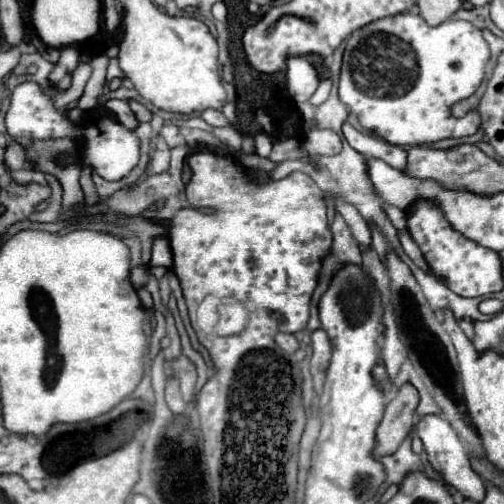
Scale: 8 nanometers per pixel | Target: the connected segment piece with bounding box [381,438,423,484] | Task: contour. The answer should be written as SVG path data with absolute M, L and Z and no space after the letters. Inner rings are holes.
M407 438L395 454L381 458L381 464L387 474L387 478L385 478L387 484L399 484L407 472L423 468L419 456L411 450L411 438Z

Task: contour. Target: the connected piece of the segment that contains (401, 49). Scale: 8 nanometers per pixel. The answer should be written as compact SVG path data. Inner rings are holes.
M403 12L403 14L395 14L395 16L387 16L387 18L381 18L381 20L375 20L375 22L369 22L367 26L359 28L357 32L353 32L349 38L347 38L347 44L345 44L345 52L343 52L343 66L341 66L341 76L339 76L339 98L343 104L347 104L347 108L351 112L357 114L357 120L363 128L367 128L369 132L377 134L379 138L383 138L385 142L393 144L393 146L419 146L419 144L433 144L433 142L439 142L439 140L445 140L445 138L463 138L463 136L471 136L479 130L479 112L473 110L469 114L465 114L463 118L453 118L451 116L451 106L463 98L469 98L477 88L481 85L482 96L485 91L485 84L487 74L491 77L491 74L495 68L487 70L489 68L489 44L485 42L481 30L477 26L473 26L471 22L465 22L465 20L445 20L441 22L439 26L429 26L425 24L425 20L417 14L411 14L411 12Z

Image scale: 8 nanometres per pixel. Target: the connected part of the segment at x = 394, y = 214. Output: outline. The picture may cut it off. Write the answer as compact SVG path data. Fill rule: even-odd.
M385 206L385 208L387 208L387 218L391 220L391 224L397 230L405 230L405 212L399 208L393 208L393 206Z

